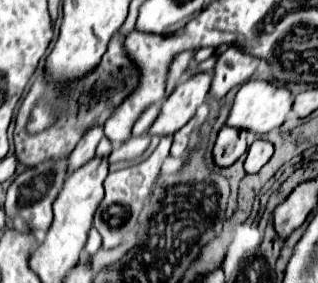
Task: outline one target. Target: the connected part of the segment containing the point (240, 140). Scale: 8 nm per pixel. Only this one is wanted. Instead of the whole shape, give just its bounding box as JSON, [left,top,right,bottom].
[212,127,248,167]

